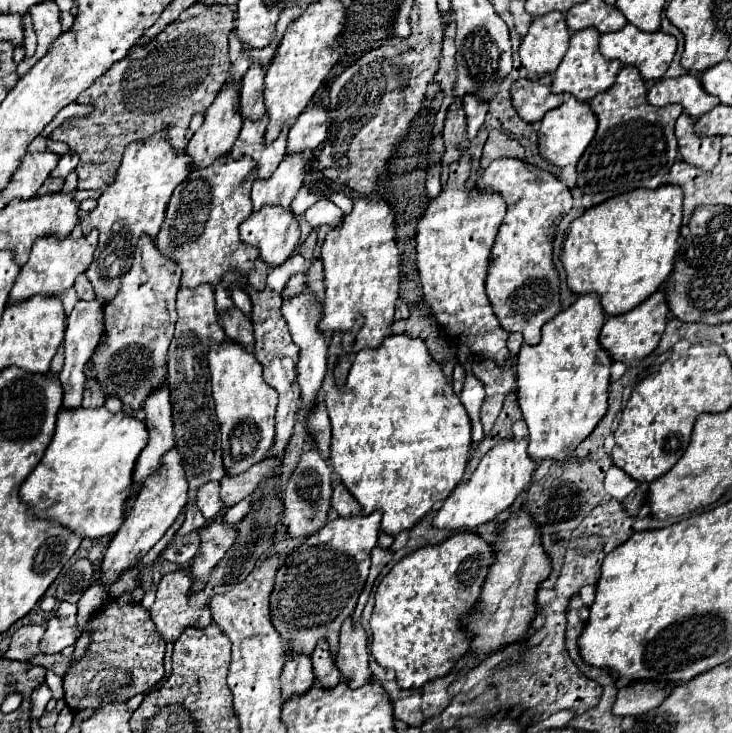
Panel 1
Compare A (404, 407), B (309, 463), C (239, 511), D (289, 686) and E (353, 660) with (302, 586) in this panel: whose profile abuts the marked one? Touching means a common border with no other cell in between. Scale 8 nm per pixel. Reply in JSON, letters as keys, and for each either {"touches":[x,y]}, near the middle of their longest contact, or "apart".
{"A":{"touches":[381,516]},"B":{"touches":[315,531]},"C":"apart","D":{"touches":[300,652]},"E":{"touches":[339,634]}}

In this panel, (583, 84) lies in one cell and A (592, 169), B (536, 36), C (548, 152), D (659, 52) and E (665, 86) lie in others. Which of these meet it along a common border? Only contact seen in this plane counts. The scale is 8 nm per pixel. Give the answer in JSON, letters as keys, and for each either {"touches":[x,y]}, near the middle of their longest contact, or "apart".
{"A":{"touches":[610,86]},"B":{"touches":[564,54]},"C":{"touches":[579,99]},"D":{"touches":[604,56]},"E":"apart"}

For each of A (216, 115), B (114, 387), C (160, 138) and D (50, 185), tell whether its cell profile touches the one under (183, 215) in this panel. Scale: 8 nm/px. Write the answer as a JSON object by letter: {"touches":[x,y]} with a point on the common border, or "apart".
{"A":{"touches":[213,161]},"B":{"touches":[172,259]},"C":{"touches":[169,201]},"D":"apart"}

